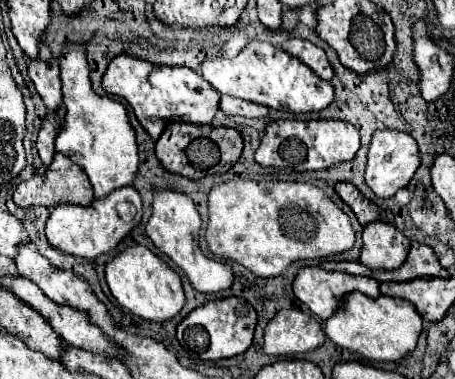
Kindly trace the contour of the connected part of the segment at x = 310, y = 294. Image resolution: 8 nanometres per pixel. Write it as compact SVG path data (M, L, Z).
M304 266L298 270L292 282L294 296L300 296L316 316L330 318L342 302L342 296L350 292L362 292L366 296L380 296L380 284L374 278L352 276L346 272L328 272L320 266Z

